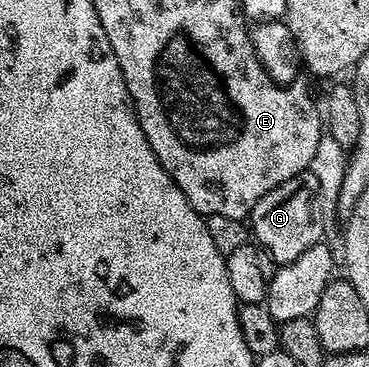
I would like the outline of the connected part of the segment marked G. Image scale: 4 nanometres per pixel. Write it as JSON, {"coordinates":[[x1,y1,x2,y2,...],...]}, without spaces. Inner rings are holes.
{"coordinates":[[309,171,296,175,280,187,272,187,268,195,264,195,256,203,248,218,249,228,255,242,267,253,277,265,292,263,308,247,319,244,322,237,322,220,324,214,316,207,318,201,318,184]]}

